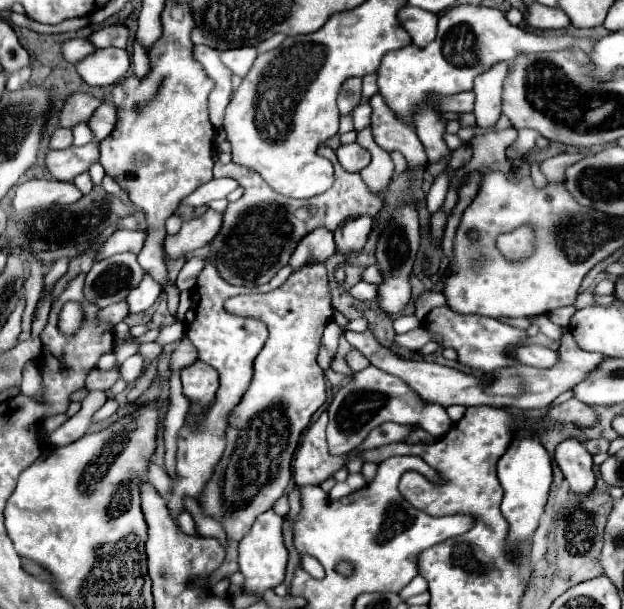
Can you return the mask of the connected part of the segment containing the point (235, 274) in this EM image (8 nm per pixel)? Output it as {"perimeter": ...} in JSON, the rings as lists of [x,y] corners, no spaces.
{"perimeter":[[[320,145],[318,155],[332,161],[336,181],[332,189],[310,199],[274,197],[272,187],[266,185],[266,181],[256,171],[234,163],[214,165],[214,177],[232,177],[244,187],[244,195],[236,203],[228,203],[222,215],[222,227],[218,235],[212,239],[212,247],[208,253],[208,261],[214,263],[222,279],[226,279],[230,285],[256,287],[268,283],[284,265],[288,265],[298,241],[318,227],[336,231],[336,227],[346,219],[362,215],[376,217],[384,199],[372,195],[358,173],[344,171],[332,149]]]}

